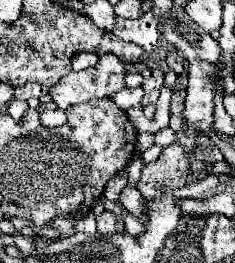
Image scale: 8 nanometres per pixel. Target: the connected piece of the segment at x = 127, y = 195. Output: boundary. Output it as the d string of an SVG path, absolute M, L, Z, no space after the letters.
M125 186L123 190L121 190L121 194L119 194L119 202L135 216L135 218L139 218L141 222L145 222L147 218L143 216L145 214L145 206L143 206L143 198L141 198L141 194L139 194L139 190L137 188L131 188L131 186Z

